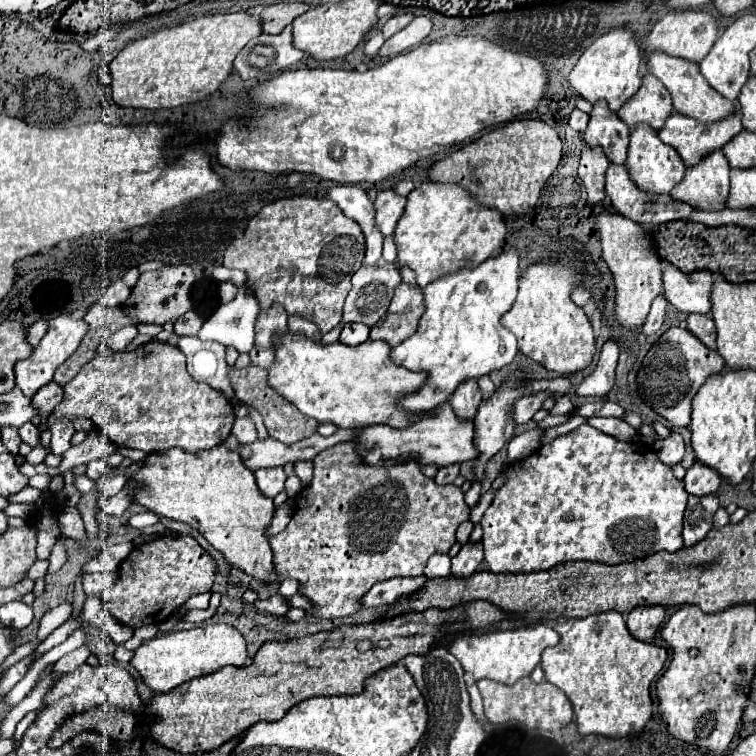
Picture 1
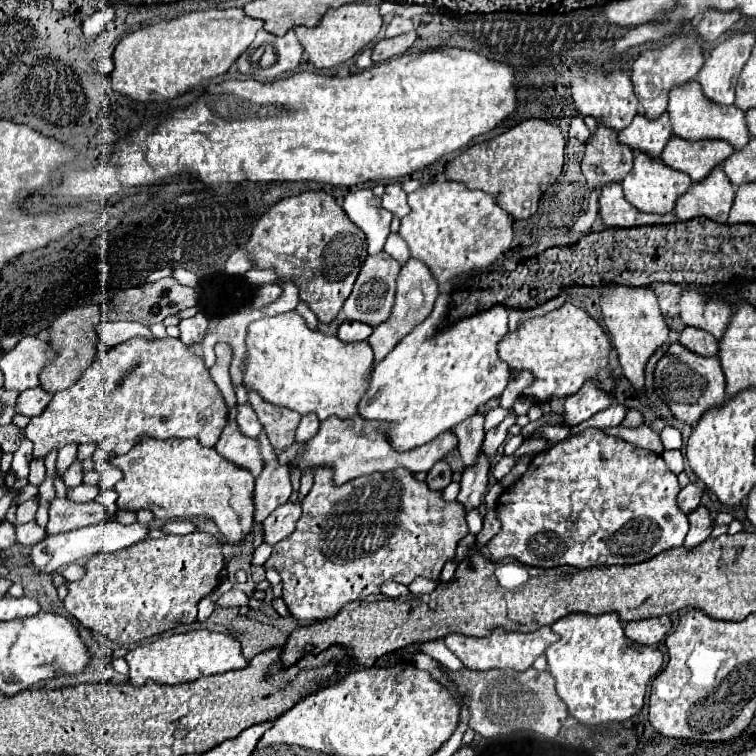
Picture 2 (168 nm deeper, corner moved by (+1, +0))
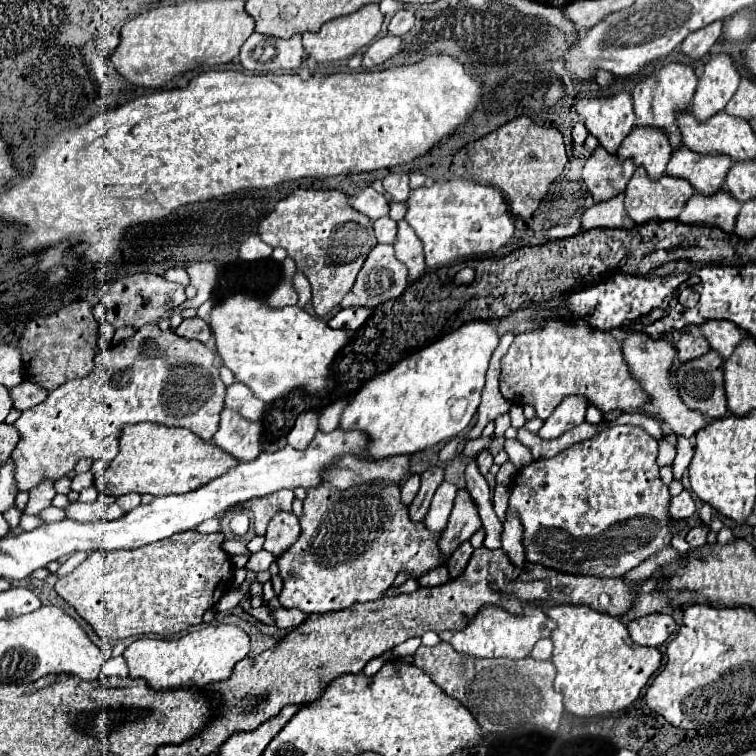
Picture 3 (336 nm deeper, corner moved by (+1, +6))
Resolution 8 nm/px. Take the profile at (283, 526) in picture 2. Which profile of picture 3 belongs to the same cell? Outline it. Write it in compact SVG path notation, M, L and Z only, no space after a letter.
M277 512L265 534L265 550L279 556L299 538L299 520L293 512Z

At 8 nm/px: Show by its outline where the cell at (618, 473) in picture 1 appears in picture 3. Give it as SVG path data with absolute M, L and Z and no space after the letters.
M613 426L601 430L595 438L569 446L553 458L533 460L521 468L511 484L509 510L517 512L523 524L525 558L553 570L573 574L623 576L649 556L671 546L675 528L685 528L687 520L673 520L669 514L671 494L661 482L657 458L657 440L639 426Z

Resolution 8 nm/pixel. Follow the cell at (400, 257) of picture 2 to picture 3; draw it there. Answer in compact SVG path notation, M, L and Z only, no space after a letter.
M389 216L379 218L375 224L375 238L379 244L393 244L397 238L397 222Z

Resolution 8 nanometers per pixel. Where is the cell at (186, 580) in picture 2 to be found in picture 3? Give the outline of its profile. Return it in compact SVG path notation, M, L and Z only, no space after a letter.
M179 532L137 550L91 552L71 574L59 578L57 594L87 620L101 638L177 634L201 624L203 612L231 590L233 564L223 550L223 532Z

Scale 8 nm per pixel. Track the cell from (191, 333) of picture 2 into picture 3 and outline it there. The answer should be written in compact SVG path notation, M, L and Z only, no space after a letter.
M199 316L189 318L189 320L183 320L175 332L177 332L179 336L183 336L183 338L199 340L199 342L203 342L203 344L211 338L211 328L209 328L209 324L207 324L203 318L199 318Z

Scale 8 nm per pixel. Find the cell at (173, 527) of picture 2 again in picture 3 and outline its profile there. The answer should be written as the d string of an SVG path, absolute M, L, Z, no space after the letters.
M281 490L281 494L269 494L265 498L253 498L243 504L238 504L235 507L229 509L221 518L231 518L234 515L234 511L238 509L249 508L253 512L253 526L255 526L255 532L259 536L265 534L267 530L267 524L269 520L273 518L275 512L279 510L291 510L291 502L293 502L295 494L293 490Z

